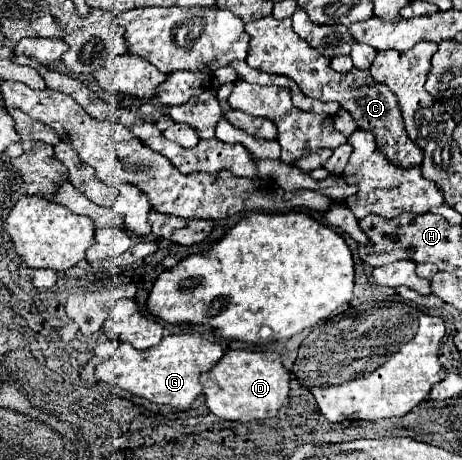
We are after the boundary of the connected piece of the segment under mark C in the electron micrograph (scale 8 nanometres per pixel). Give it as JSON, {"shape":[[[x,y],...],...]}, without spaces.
{"shape":[[[265,16],[261,20],[245,24],[245,32],[251,36],[247,64],[255,70],[269,74],[283,74],[299,84],[305,96],[317,98],[323,102],[339,102],[345,110],[351,112],[361,130],[373,132],[379,150],[389,158],[395,166],[419,166],[423,162],[423,150],[409,140],[403,116],[399,110],[399,100],[385,84],[379,84],[371,78],[369,72],[353,68],[349,74],[339,74],[331,70],[329,60],[317,54],[307,42],[303,42],[291,28],[291,20],[275,20],[273,16]]]}

